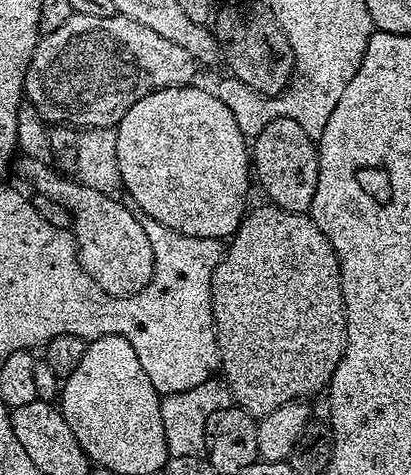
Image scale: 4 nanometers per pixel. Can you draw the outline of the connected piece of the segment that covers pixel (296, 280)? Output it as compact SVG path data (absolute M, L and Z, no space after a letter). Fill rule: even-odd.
M266 206L252 207L244 215L238 230L230 237L223 258L215 268L211 279L211 309L215 319L215 337L219 343L219 358L221 361L221 376L231 392L232 401L243 411L260 418L273 414L282 404L294 404L306 401L306 396L319 392L331 383L331 376L343 357L343 346L347 343L347 315L343 312L343 291L339 277L339 260L335 257L329 238L312 222L310 215L301 212L286 212L283 208Z

